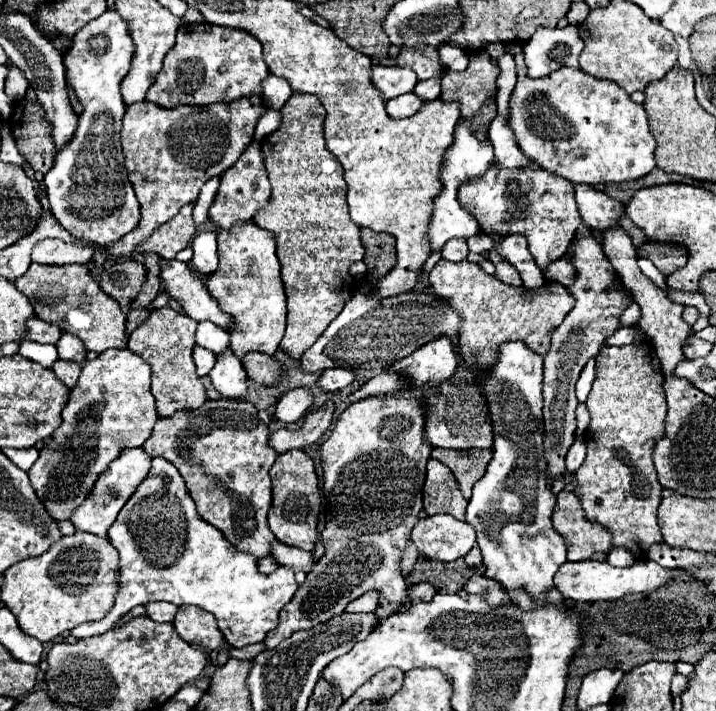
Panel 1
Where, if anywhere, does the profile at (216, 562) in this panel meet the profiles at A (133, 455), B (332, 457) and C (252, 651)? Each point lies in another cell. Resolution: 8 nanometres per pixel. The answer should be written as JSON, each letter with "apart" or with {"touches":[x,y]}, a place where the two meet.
{"A":{"touches":[129,498]},"B":{"touches":[279,612]},"C":{"touches":[248,645]}}

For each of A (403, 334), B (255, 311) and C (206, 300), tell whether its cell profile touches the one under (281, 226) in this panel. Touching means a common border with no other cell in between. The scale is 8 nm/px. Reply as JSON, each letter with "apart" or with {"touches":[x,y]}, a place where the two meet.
{"A":{"touches":[329,322]},"B":{"touches":[279,275]},"C":"apart"}

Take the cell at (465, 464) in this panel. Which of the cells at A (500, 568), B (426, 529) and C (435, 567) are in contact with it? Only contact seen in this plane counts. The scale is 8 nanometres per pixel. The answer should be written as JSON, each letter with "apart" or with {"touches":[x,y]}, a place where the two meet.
{"A":{"touches":[482,475]},"B":"apart","C":"apart"}

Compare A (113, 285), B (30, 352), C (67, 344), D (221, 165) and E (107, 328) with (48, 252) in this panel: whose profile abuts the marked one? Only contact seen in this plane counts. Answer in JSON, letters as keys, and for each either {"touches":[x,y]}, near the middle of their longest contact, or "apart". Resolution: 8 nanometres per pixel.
{"A":"apart","B":"apart","C":"apart","D":{"touches":[91,256]},"E":{"touches":[59,265]}}

